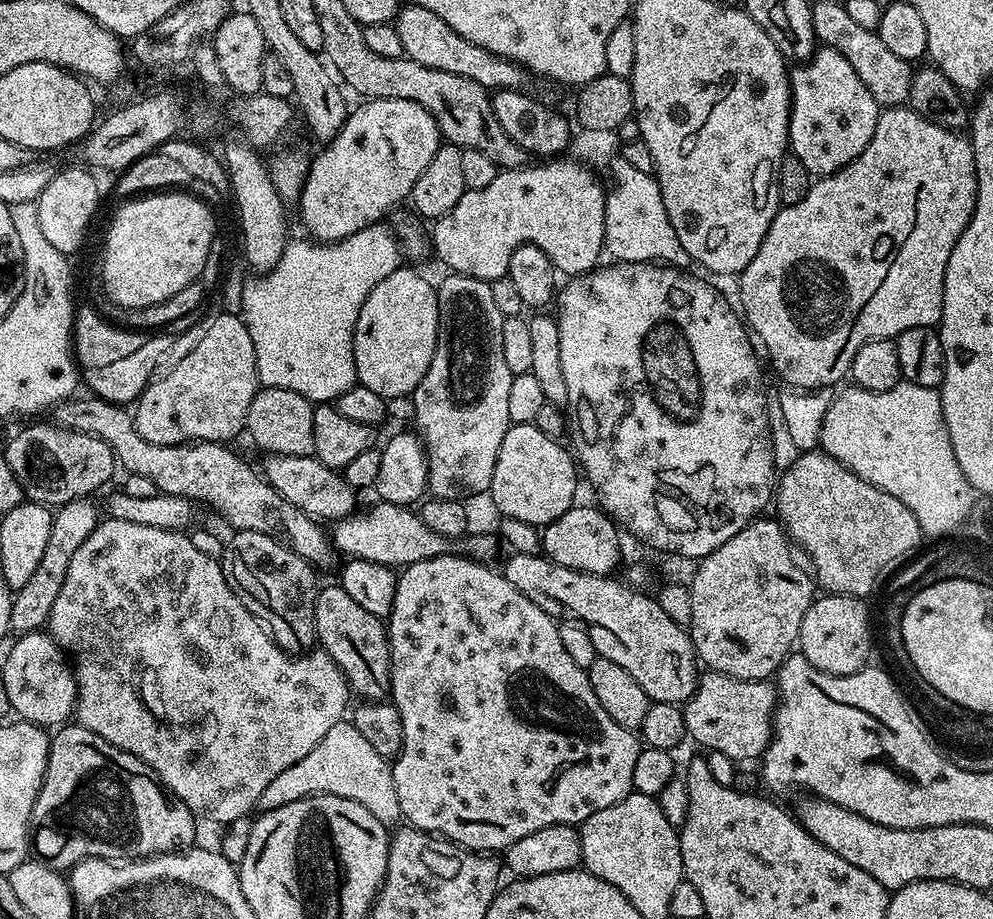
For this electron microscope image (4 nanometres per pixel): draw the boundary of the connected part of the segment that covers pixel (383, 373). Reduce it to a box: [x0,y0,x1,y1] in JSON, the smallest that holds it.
[354,266,438,398]

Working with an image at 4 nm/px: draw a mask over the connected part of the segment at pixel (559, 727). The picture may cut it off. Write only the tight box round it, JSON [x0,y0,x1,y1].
[386,554,642,854]

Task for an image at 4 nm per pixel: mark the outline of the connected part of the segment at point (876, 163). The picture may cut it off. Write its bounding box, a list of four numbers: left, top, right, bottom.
[739,106,976,390]

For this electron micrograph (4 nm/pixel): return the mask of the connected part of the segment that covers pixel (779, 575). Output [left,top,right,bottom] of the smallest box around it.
[690,518,814,680]

